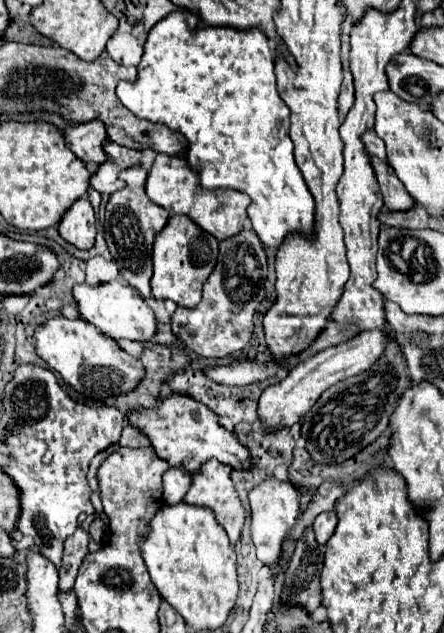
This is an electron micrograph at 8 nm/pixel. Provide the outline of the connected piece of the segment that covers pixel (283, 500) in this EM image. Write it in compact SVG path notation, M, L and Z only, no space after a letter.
M268 478L260 486L256 486L248 498L250 498L250 506L252 506L250 532L252 532L252 540L256 546L256 556L268 568L280 566L280 562L284 560L282 546L284 546L284 542L286 542L286 538L288 538L288 534L300 514L298 490L290 482L280 482L276 478Z

